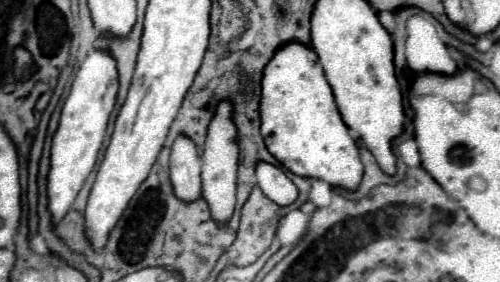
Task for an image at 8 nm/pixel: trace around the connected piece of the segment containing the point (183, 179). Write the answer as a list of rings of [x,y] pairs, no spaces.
[[[178,136],[172,146],[170,182],[178,200],[190,202],[200,198],[200,154],[186,136]]]

